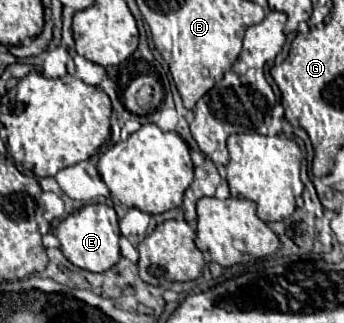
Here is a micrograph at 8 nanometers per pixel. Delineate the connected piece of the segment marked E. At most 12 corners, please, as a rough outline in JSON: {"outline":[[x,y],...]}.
{"outline":[[85,205],[55,229],[63,255],[101,273],[119,253],[119,221]]}

